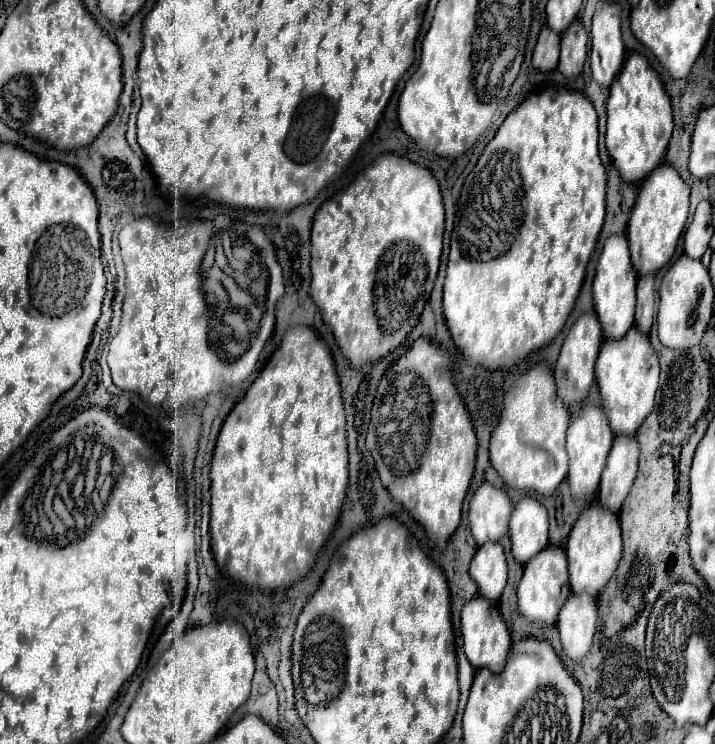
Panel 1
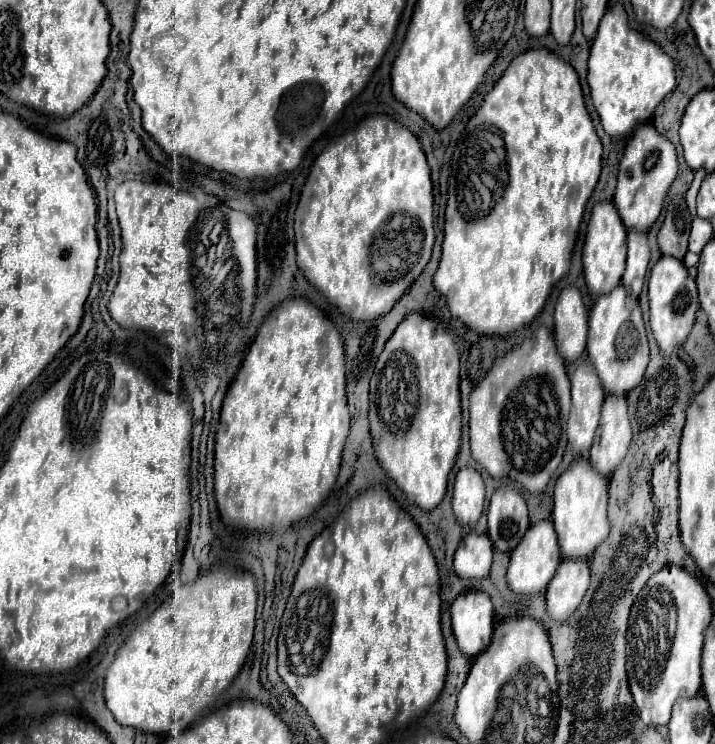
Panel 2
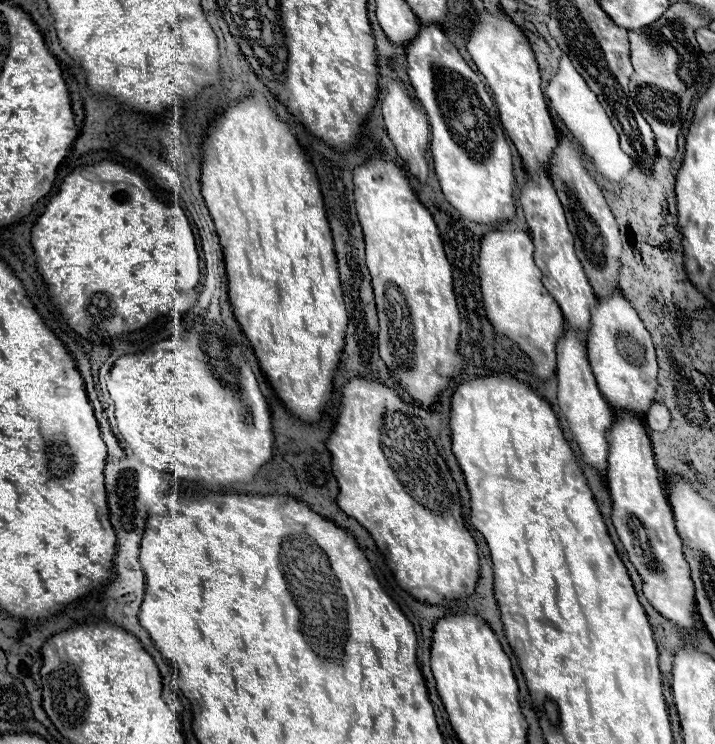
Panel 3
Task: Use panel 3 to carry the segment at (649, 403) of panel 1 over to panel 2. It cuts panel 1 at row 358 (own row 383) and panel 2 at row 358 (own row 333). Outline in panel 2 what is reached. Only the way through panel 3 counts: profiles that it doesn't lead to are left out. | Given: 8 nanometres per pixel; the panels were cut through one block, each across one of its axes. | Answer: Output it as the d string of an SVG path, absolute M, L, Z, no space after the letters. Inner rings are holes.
M616 286L616 290L612 290L610 294L602 294L596 298L592 310L590 310L590 318L588 318L588 346L586 346L588 358L596 368L596 374L602 380L602 386L608 394L620 394L626 396L644 376L644 370L648 366L648 342L646 342L646 332L644 332L644 320L642 320L642 312L638 306L638 300L632 298L632 294L628 294L624 290L624 286ZM630 322L636 332L638 332L638 346L636 352L632 356L628 356L626 360L622 360L616 352L616 336L618 330L622 328L622 324Z

